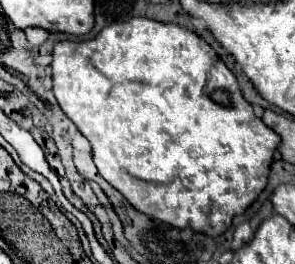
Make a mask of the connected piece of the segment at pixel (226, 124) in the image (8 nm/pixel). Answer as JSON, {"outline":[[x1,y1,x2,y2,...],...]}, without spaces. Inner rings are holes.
{"outline":[[133,17,129,21,117,21,113,25,103,27,97,37,89,41,59,41,53,47,53,61,51,61,51,79,53,79,53,95,63,109,63,113,77,125,77,129,89,139,93,147,93,161,101,173,123,197,141,213,147,213,149,217,155,217,167,225,173,225,177,229,191,227,197,233,205,233,211,237,217,237,227,231,231,225,231,219,235,215,241,215,255,199,257,195,265,189,267,185,267,175,269,175,269,165,273,161,273,151,279,145,279,135,269,129,261,119,255,117,253,107,243,99,235,75,225,67,223,61,215,59,217,53,193,31,183,29,173,23,159,23,153,19,145,17],[213,91,225,91,229,103,221,105,211,99]]}

